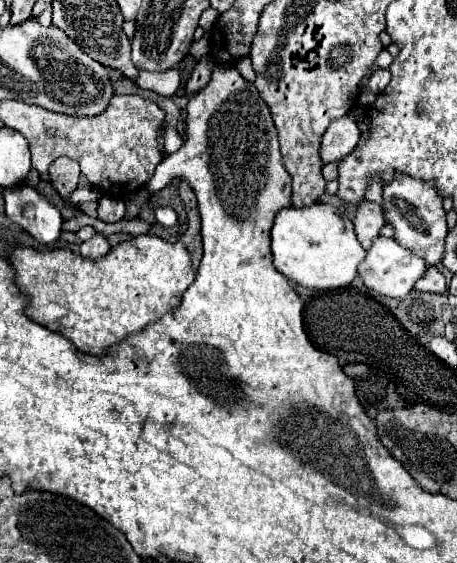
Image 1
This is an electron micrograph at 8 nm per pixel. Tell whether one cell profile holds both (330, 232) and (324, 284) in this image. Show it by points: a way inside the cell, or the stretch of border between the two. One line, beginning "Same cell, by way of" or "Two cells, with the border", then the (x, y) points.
Same cell, by way of (328, 258)

